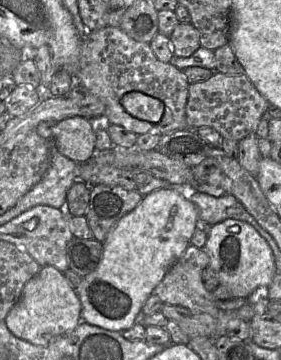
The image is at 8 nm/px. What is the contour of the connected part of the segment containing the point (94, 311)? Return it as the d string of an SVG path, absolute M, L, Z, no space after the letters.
M189 183L180 188L158 189L143 196L142 201L124 215L108 233L102 258L94 271L82 278L76 289L82 305L82 321L100 328L122 332L130 329L141 317L141 309L168 270L191 244L197 227L198 209L186 196L195 190Z

